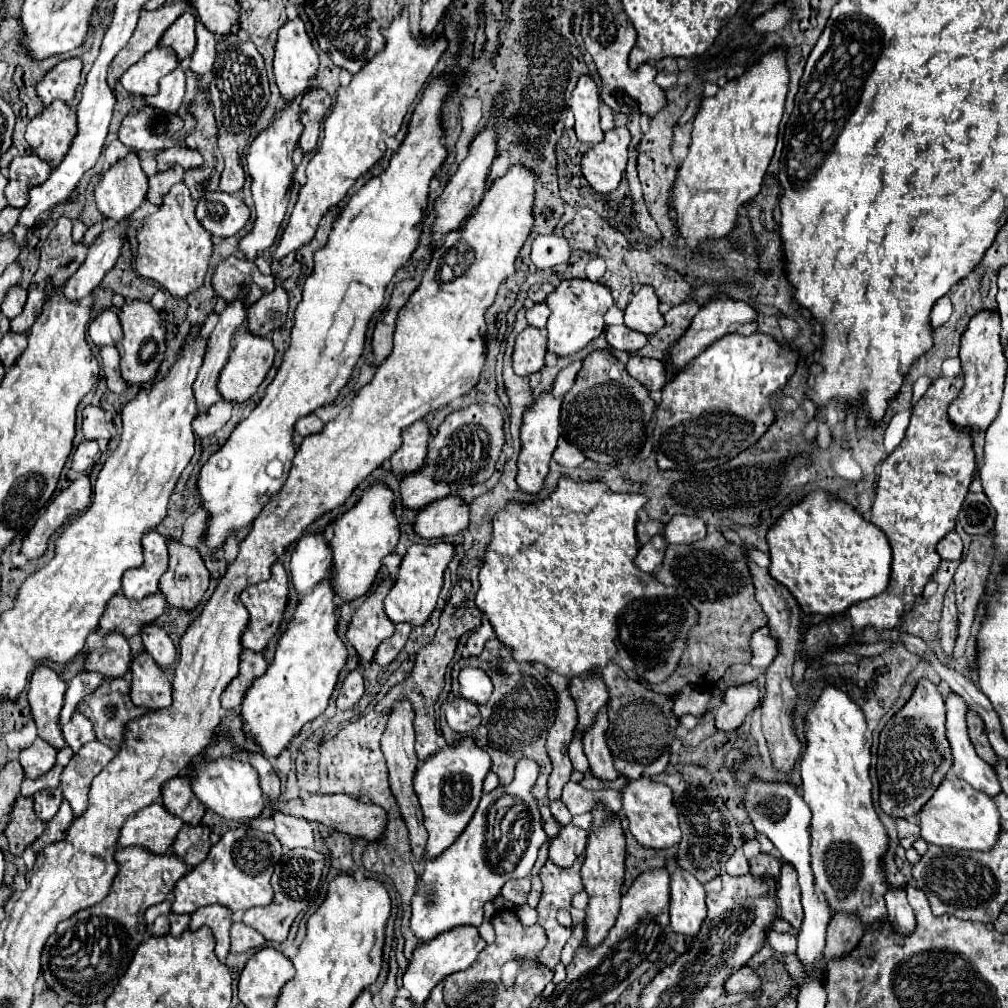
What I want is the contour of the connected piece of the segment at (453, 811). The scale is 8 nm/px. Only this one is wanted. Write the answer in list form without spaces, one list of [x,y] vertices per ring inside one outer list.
[[[461,737],[459,741],[445,745],[417,767],[415,793],[423,809],[425,829],[429,833],[425,857],[431,859],[435,855],[441,855],[459,837],[463,827],[467,827],[481,801],[483,781],[489,771],[491,757],[487,755],[487,751],[477,747],[473,737]]]

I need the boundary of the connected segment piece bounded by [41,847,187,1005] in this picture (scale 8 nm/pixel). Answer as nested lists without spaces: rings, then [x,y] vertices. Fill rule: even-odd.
[[[119,847],[115,861],[119,863],[119,875],[113,879],[107,897],[61,921],[43,949],[41,967],[45,983],[67,1003],[103,1003],[111,995],[115,983],[125,975],[137,945],[145,939],[143,911],[165,901],[177,879],[187,873],[181,857],[173,853],[157,855],[145,847]]]

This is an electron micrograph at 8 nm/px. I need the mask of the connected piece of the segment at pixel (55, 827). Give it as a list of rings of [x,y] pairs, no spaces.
[[[63,801],[61,809],[57,811],[57,815],[51,821],[45,823],[45,833],[31,845],[33,853],[39,853],[41,849],[45,849],[51,843],[59,843],[65,837],[65,833],[67,833],[67,829],[69,829],[71,823],[73,823],[71,807],[69,807],[67,801]]]

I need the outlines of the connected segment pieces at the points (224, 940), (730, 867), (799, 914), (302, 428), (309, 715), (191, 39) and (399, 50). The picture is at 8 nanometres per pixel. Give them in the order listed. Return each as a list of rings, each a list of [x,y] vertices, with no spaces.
[[[209,905],[209,907],[203,907],[191,915],[189,929],[195,931],[195,929],[207,925],[213,931],[213,937],[217,941],[215,955],[219,957],[219,961],[225,961],[225,957],[229,953],[229,927],[231,927],[231,923],[233,923],[231,911],[227,911],[225,907],[219,907],[219,905]]]
[[[737,849],[725,863],[725,869],[729,875],[747,875],[749,873],[749,865],[747,865],[747,859],[743,855],[741,849]]]
[[[781,861],[781,877],[779,877],[779,889],[777,889],[779,905],[781,905],[781,917],[789,921],[795,929],[801,927],[803,919],[803,905],[801,905],[801,889],[795,875],[795,869],[791,869],[791,863]]]
[[[307,415],[307,417],[303,417],[303,419],[299,419],[299,423],[295,425],[295,435],[293,435],[293,443],[301,443],[305,437],[309,437],[309,435],[315,435],[315,433],[319,433],[321,429],[323,429],[323,421],[317,417],[317,415]]]
[[[323,579],[297,605],[287,631],[277,643],[275,659],[263,677],[257,677],[245,693],[241,713],[247,733],[251,733],[265,757],[277,757],[289,747],[301,727],[319,717],[335,691],[337,677],[347,663],[347,649],[337,635],[339,615],[335,613],[335,587],[331,579]]]
[[[183,13],[177,23],[171,25],[171,29],[167,29],[167,35],[163,35],[163,43],[159,45],[167,45],[167,47],[173,47],[179,61],[185,59],[185,57],[191,57],[193,51],[195,51],[195,43],[197,43],[197,37],[195,37],[195,15],[193,13]]]
[[[401,11],[401,17],[383,29],[383,35],[387,39],[385,51],[375,55],[375,59],[371,59],[371,63],[351,79],[349,87],[339,87],[337,91],[337,101],[323,125],[321,147],[307,165],[307,183],[299,191],[299,199],[279,245],[271,251],[271,259],[275,261],[281,261],[291,251],[307,245],[315,237],[323,215],[337,205],[353,183],[385,155],[385,139],[399,133],[409,107],[425,87],[425,81],[447,47],[443,37],[437,37],[427,45],[419,45],[409,31],[407,11]]]

